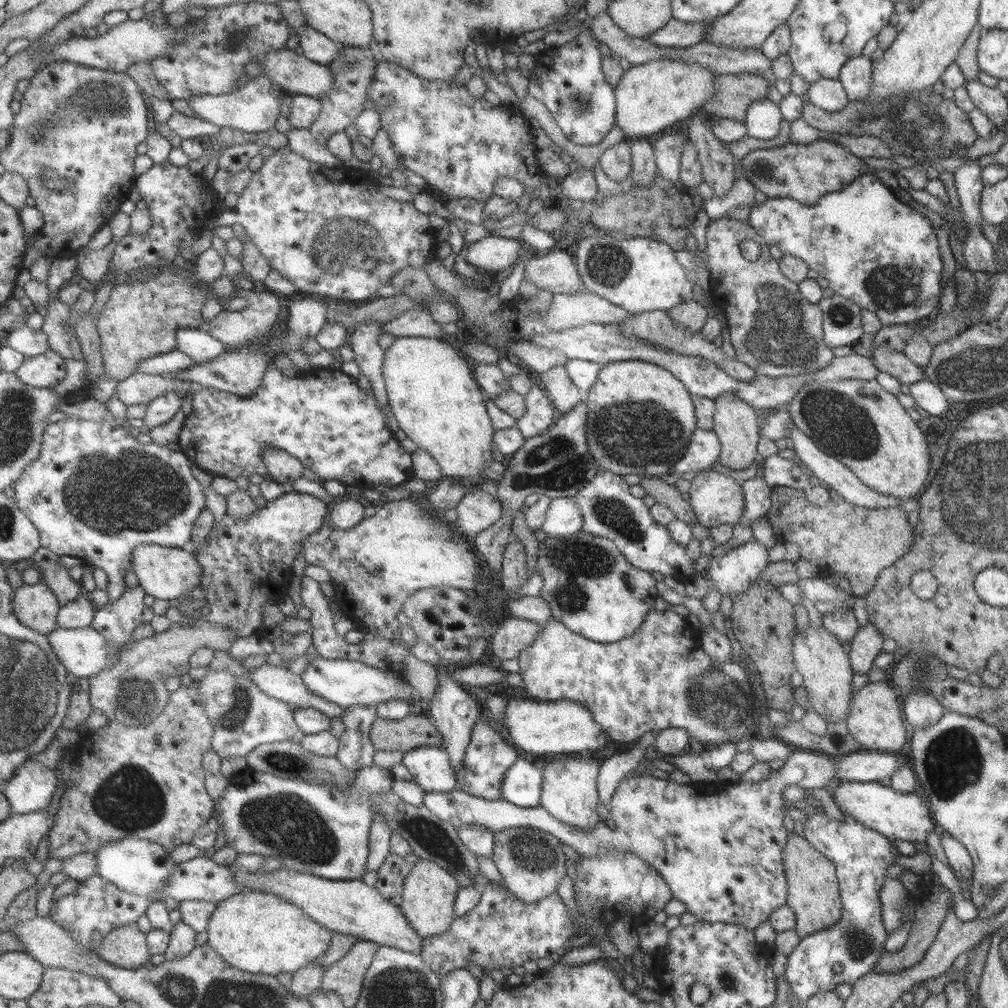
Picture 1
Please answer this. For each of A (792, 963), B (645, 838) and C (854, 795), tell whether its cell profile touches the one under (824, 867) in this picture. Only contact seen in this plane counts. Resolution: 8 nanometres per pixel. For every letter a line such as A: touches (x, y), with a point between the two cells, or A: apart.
A: touches (837, 885)
B: touches (783, 869)
C: apart

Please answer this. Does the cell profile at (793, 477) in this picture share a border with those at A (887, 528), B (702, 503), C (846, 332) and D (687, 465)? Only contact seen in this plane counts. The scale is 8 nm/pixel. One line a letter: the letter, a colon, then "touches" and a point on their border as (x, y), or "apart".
A: touches (788, 487)
B: apart
C: apart
D: apart

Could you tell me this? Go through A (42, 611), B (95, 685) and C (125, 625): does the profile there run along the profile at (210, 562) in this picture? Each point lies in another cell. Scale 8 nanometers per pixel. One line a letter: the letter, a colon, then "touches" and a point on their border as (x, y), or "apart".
A: apart
B: touches (221, 623)
C: apart

